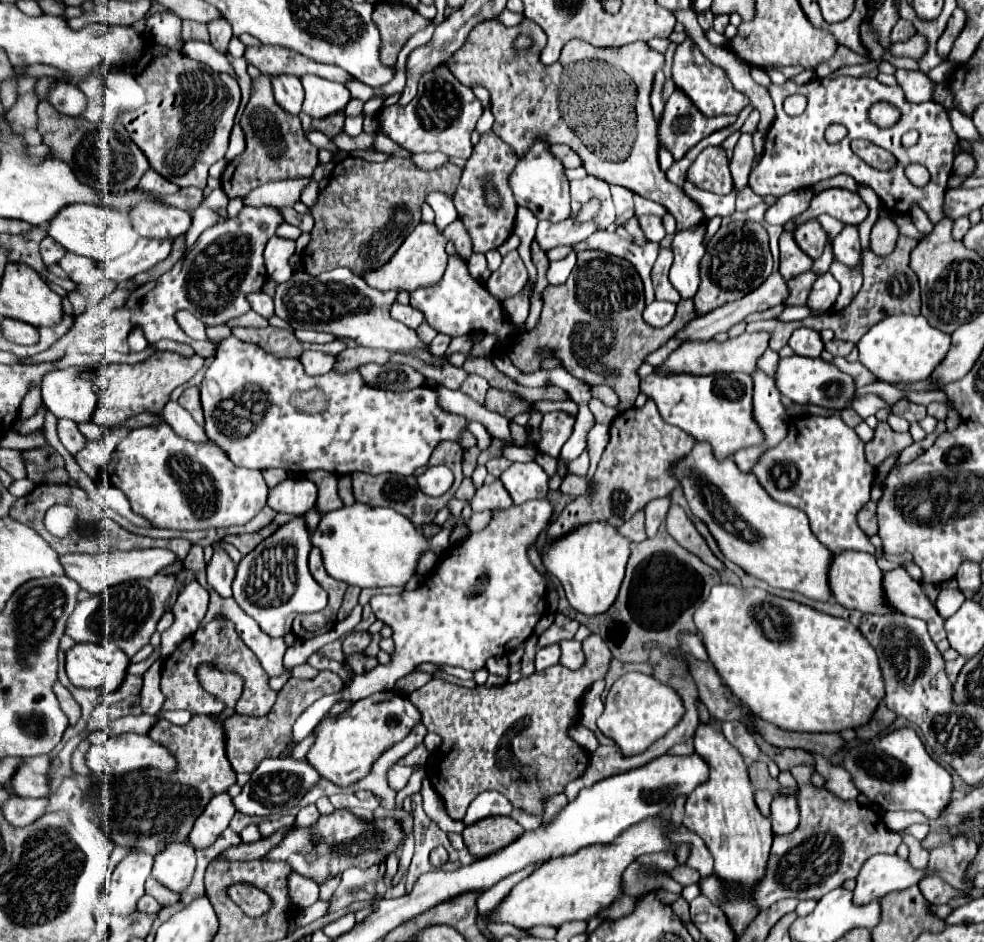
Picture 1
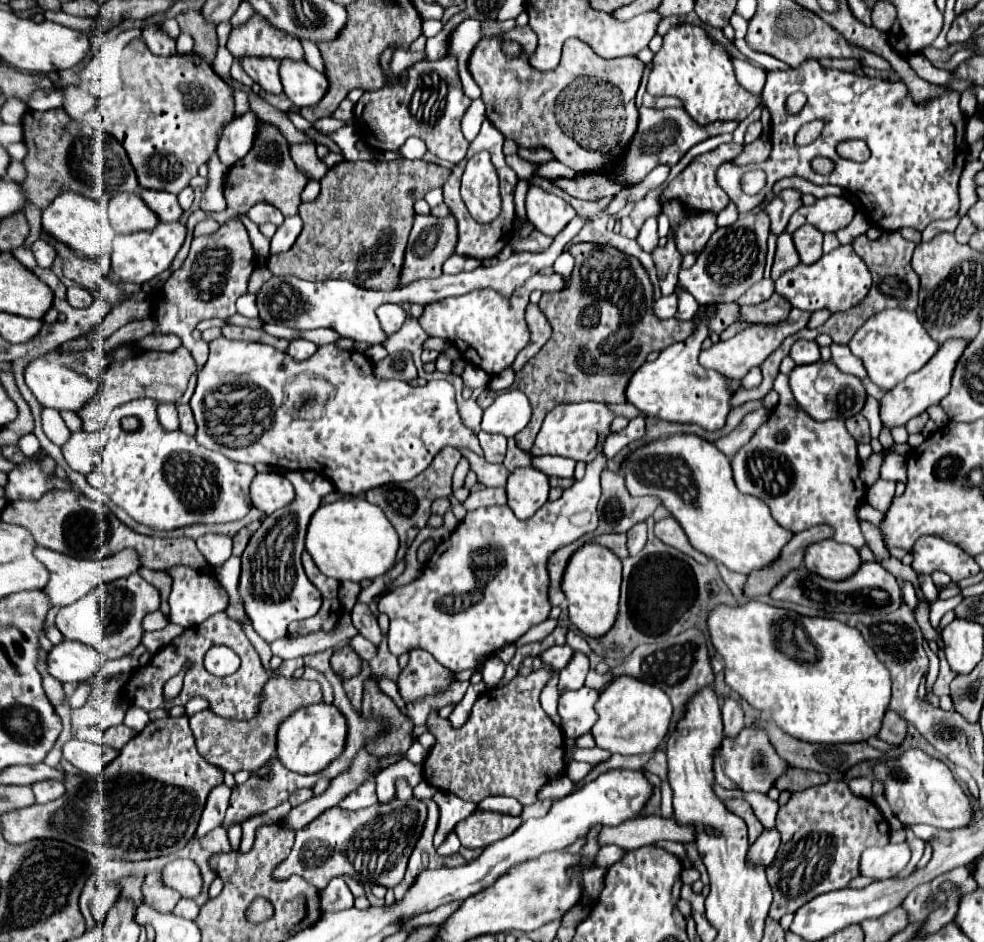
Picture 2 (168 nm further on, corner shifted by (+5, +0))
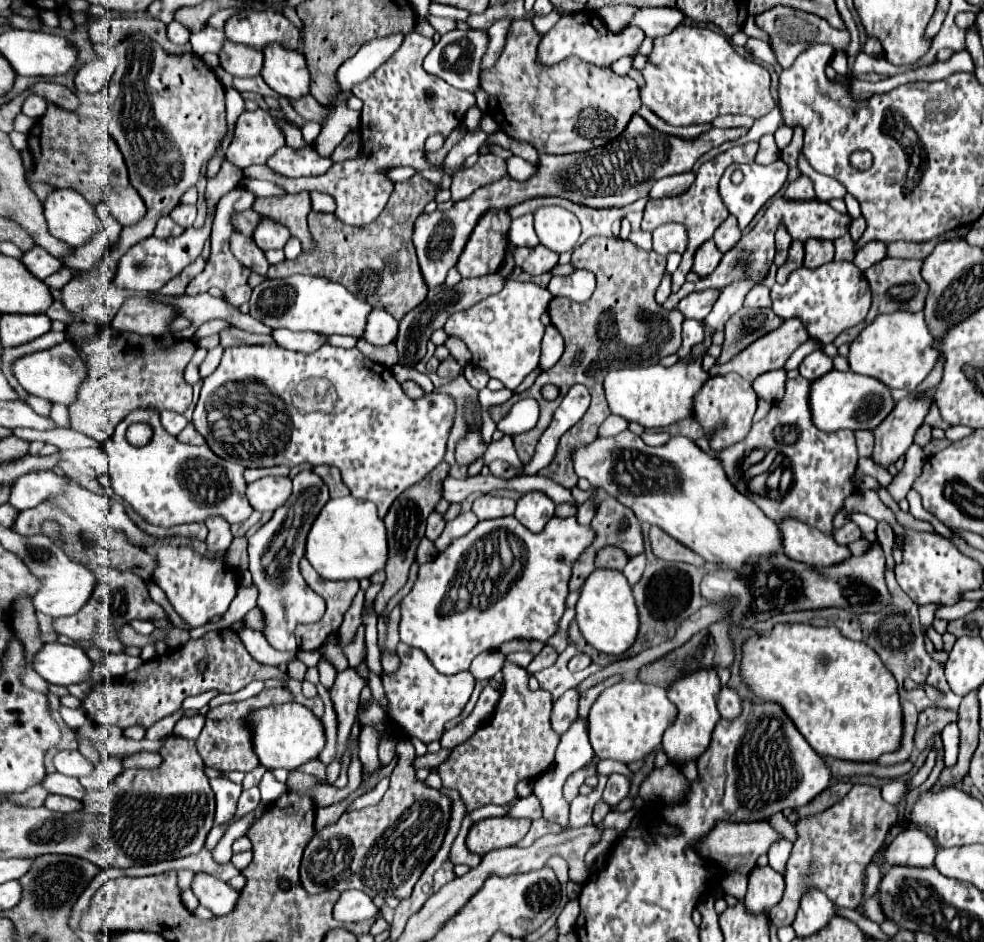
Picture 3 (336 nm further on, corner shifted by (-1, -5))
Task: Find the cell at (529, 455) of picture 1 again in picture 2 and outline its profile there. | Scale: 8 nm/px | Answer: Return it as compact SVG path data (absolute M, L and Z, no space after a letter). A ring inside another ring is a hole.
M479 432L479 444L485 452L487 462L503 462L505 450L507 450L507 438L501 434L489 434L489 432Z

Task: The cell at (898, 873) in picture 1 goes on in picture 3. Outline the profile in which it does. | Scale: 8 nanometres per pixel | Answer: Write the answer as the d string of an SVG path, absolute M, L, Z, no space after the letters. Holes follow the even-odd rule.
M907 829L899 833L885 851L885 863L889 867L931 867L935 861L935 845L925 831Z

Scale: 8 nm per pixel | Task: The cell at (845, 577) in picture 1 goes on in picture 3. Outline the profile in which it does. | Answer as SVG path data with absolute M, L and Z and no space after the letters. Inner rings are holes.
M787 519L781 523L783 553L799 563L813 563L821 567L831 567L851 557L849 547L835 543L827 533L807 527L801 521Z

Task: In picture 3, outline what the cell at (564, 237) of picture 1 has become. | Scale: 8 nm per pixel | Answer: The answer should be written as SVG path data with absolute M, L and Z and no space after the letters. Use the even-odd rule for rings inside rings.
M541 243L537 247L515 247L515 263L529 275L547 273L557 261L559 255Z

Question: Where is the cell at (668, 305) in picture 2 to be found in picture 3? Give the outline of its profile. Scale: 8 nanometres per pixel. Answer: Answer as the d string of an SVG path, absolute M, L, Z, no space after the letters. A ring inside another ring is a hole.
M711 289L703 291L703 293L691 293L679 301L677 311L681 311L685 319L703 321L707 317L707 313L711 311L717 297L719 297L719 291L711 291Z

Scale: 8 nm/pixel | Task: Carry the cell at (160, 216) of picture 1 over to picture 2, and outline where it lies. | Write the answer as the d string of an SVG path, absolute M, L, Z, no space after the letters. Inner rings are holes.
M121 192L109 200L109 220L115 232L133 234L137 230L151 230L157 226L155 214L145 206L139 192Z

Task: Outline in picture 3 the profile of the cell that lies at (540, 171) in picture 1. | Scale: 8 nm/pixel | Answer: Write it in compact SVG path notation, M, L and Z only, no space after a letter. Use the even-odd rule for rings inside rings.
M539 207L535 211L535 231L539 241L551 251L571 251L581 235L579 219L563 207Z

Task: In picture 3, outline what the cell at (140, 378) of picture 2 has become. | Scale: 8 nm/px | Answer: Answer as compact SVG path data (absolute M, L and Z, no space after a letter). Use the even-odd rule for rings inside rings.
M103 327L87 343L77 345L79 355L87 363L87 379L79 389L79 397L69 405L71 427L97 443L105 443L115 425L137 407L153 407L157 411L177 411L185 413L191 405L193 387L185 381L185 367L191 361L197 345L191 341L181 341L171 349L159 349L155 337L143 337L137 333L111 335Z

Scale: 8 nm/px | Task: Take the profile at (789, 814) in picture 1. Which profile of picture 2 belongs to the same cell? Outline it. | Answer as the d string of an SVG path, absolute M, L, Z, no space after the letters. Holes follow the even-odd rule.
M777 828L773 830L763 830L763 834L757 838L755 844L749 846L747 852L747 866L769 866L779 850L781 844L781 836L777 832Z

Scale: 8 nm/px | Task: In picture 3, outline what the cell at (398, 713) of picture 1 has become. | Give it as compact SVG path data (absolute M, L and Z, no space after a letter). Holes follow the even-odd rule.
M295 701L259 709L247 721L249 721L249 727L253 731L255 753L265 769L295 771L303 763L317 759L323 751L323 745L327 743L323 721L309 707L299 705Z

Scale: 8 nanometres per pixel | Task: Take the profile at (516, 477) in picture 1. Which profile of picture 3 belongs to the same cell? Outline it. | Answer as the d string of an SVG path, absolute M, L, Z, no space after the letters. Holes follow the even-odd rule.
M541 491L521 495L521 499L517 501L515 517L533 533L541 531L553 515L555 515L555 503L551 503L551 499L547 499L547 495L543 495Z

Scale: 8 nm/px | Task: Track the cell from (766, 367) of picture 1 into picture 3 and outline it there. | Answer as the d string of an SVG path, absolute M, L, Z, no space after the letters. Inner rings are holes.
M803 377L787 379L785 397L771 407L769 415L753 423L749 435L741 443L727 447L725 451L717 453L717 457L723 461L725 473L737 487L737 491L747 495L777 525L781 525L785 519L799 519L813 529L831 533L833 519L843 509L843 501L857 489L853 483L853 473L857 469L857 447L853 431L823 433L813 425L809 413L809 385L811 383ZM753 449L773 449L783 455L783 465L793 473L787 493L779 495L773 491L771 495L757 495L749 489L749 483L745 483L741 477L741 465L747 453L751 453Z

